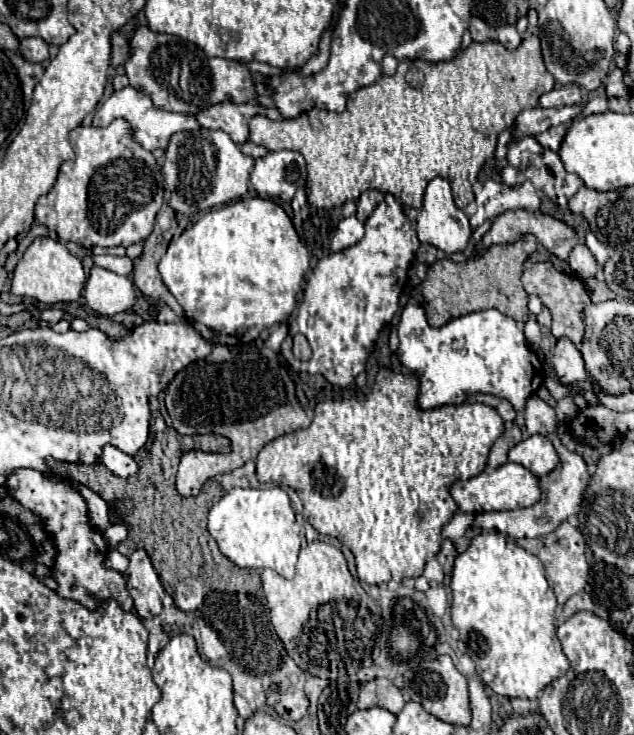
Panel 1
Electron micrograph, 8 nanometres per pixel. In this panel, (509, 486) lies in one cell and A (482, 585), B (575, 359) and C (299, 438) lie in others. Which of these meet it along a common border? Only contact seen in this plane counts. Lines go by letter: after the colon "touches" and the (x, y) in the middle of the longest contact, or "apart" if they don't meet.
A: apart
B: apart
C: touches (463, 480)

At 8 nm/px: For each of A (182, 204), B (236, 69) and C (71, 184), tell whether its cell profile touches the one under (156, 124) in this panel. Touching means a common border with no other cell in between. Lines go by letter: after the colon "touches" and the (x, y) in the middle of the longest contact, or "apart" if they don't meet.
A: touches (180, 131)
B: touches (157, 107)
C: touches (130, 127)

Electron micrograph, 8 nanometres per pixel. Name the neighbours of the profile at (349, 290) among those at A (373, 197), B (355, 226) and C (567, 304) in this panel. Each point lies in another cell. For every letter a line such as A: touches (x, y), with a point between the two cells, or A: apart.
A: touches (375, 207)
B: touches (351, 245)
C: apart

